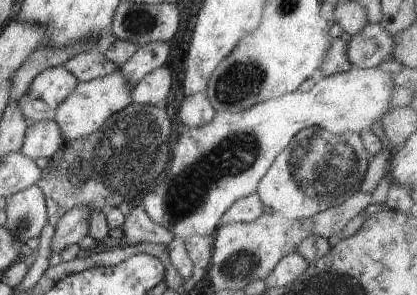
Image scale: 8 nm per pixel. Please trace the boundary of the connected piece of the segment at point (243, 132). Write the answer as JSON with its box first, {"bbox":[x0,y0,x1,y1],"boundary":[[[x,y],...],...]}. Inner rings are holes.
{"bbox":[141,66,399,241],"boundary":[[[355,66],[344,73],[318,77],[316,85],[307,93],[294,90],[271,101],[249,107],[241,113],[217,112],[207,125],[201,125],[197,129],[185,129],[183,133],[179,133],[172,149],[173,161],[167,165],[165,179],[159,181],[159,187],[145,194],[141,206],[155,223],[173,233],[179,240],[184,241],[193,235],[213,236],[227,209],[235,201],[256,193],[261,177],[271,168],[277,153],[281,153],[281,149],[285,149],[297,133],[307,127],[321,127],[330,133],[349,131],[360,134],[361,131],[376,130],[383,115],[394,108],[390,99],[397,88],[399,86],[393,85],[391,73],[379,68]]]}

